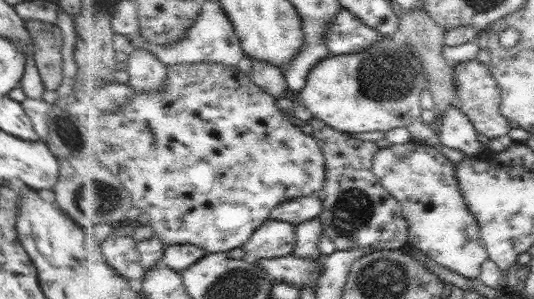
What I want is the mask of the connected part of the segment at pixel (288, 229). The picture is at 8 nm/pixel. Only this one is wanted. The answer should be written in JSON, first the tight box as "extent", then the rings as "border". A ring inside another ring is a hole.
{"extent":[244,219,299,259],"border":[[[271,219],[255,232],[244,246],[246,258],[272,259],[295,253],[299,244],[299,229],[293,222]]]}

